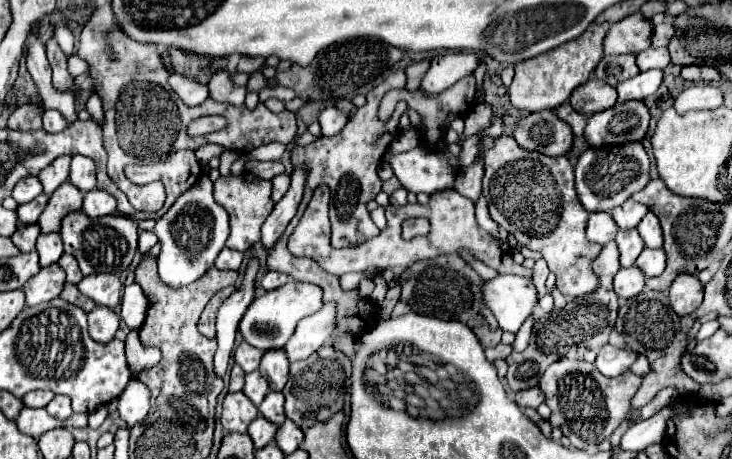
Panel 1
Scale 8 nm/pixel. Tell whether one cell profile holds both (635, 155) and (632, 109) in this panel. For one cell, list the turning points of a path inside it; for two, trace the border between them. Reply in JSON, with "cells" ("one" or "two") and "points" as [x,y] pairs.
{"cells":"two","points":[[590,147],[600,148],[601,146],[610,146],[613,144],[626,144],[629,142],[641,141]]}

